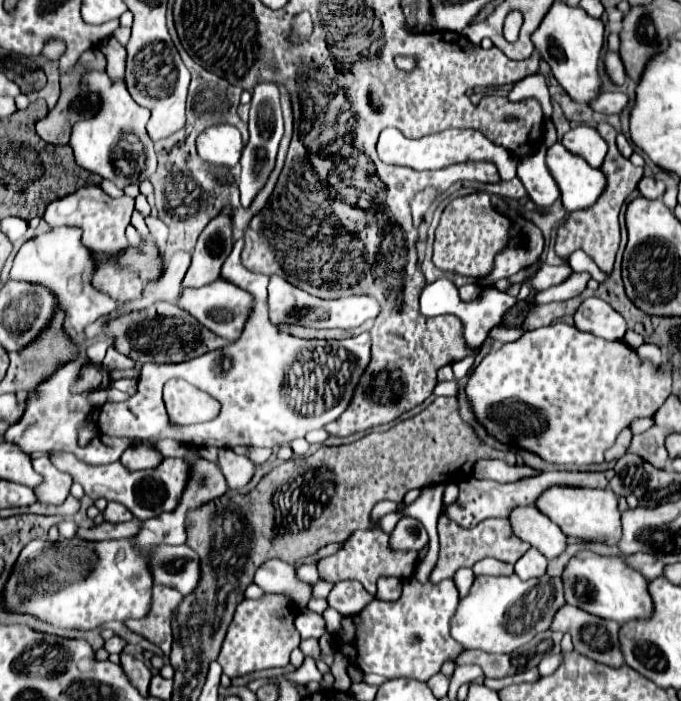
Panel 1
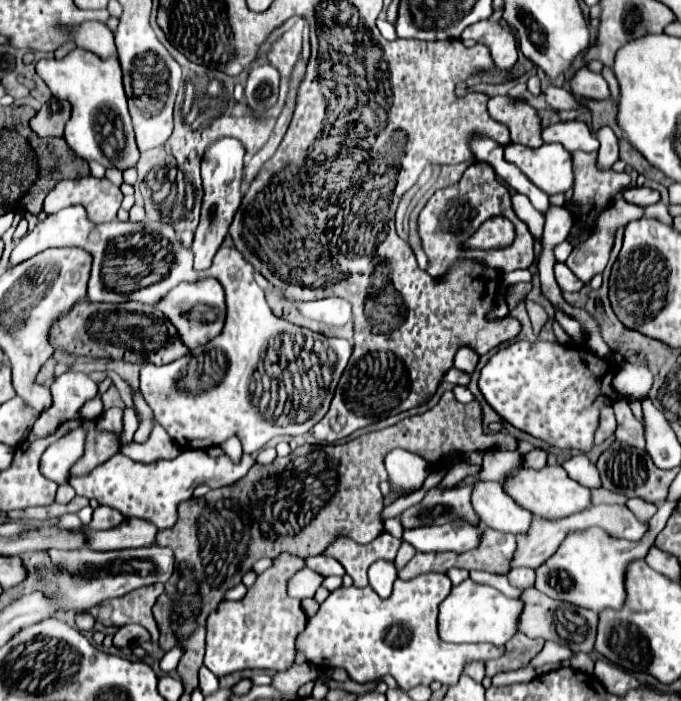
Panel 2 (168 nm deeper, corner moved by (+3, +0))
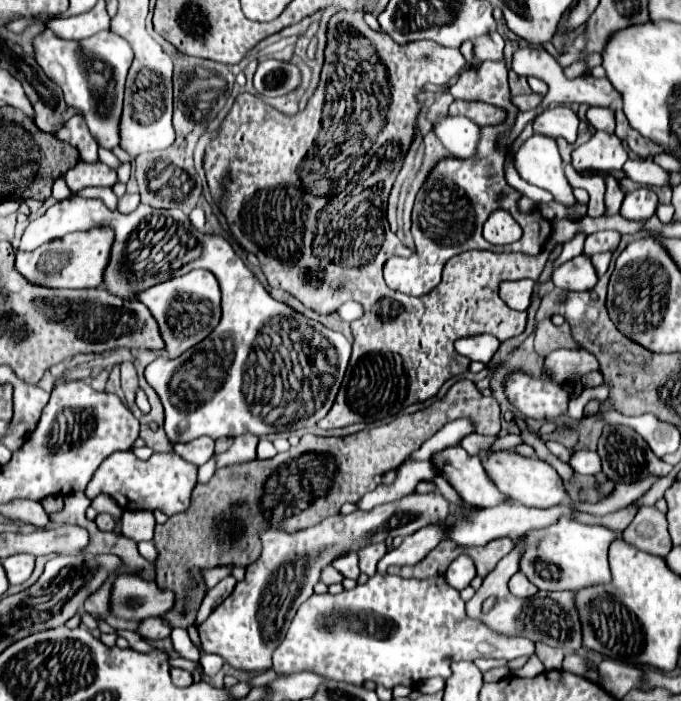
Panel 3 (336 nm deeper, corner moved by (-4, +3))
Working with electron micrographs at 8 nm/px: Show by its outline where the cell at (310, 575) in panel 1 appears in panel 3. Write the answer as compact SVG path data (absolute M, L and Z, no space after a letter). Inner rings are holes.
M347 553L347 555L339 557L339 561L335 561L333 565L335 565L345 577L357 581L357 577L359 577L359 557L357 557L355 553Z

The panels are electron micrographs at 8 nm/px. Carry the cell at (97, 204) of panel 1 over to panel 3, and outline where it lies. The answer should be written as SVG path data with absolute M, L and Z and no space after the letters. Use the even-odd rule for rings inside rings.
M77 161L77 165L71 167L63 177L65 177L71 193L77 193L83 187L111 187L117 183L115 169L111 169L99 161L97 163Z

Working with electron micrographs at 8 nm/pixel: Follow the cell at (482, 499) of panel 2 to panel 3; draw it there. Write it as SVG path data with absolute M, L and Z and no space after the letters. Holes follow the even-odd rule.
M447 447L431 455L431 465L459 493L459 497L475 507L493 507L513 503L487 479L479 455L469 455L463 447Z

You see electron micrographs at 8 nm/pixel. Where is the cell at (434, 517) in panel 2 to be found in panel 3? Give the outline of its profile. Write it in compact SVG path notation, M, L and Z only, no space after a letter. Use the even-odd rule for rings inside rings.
M433 491L427 495L407 495L397 501L377 505L371 511L353 511L349 515L333 515L323 519L315 527L307 527L295 533L287 533L285 529L263 529L259 531L261 537L261 555L257 561L247 565L245 569L245 579L239 581L233 589L233 593L213 609L213 613L205 619L205 623L199 625L199 639L201 647L205 653L217 653L221 655L229 665L245 671L267 671L271 667L271 655L275 647L283 641L283 635L287 633L287 627L291 625L291 619L295 617L297 609L301 607L303 601L307 601L313 595L313 587L321 577L321 571L331 565L335 559L347 555L347 553L357 553L359 549L371 545L371 543L381 543L387 537L407 537L415 529L425 527L427 523L435 523L445 519L451 513L451 505L447 499Z

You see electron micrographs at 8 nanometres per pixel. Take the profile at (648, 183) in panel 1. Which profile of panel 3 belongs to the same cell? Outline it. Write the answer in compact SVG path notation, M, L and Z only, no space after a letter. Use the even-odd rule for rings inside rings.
M637 189L625 195L619 215L627 221L645 221L655 215L657 209L657 195L649 189Z

